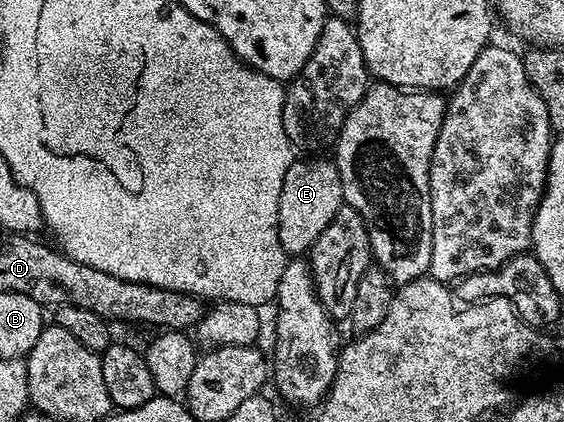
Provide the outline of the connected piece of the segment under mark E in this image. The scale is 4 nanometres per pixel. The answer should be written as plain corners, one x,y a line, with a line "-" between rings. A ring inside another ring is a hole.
294,159
284,176
277,217
279,242
285,254
301,256
308,253
341,205
344,205
342,178
334,161

